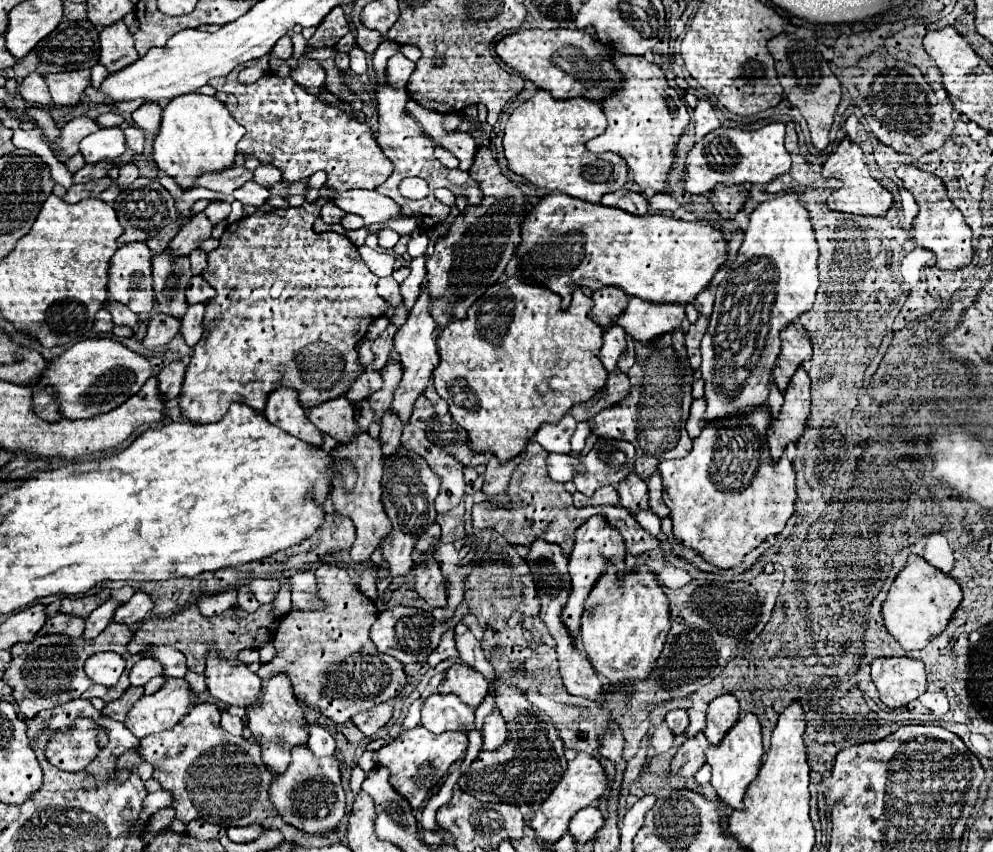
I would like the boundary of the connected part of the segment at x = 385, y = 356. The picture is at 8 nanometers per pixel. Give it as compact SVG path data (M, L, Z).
M390 323L386 327L386 331L372 341L372 353L374 353L374 363L372 363L372 369L382 369L388 359L390 359L390 351L394 349L394 343L392 343L392 337L396 333L396 327Z

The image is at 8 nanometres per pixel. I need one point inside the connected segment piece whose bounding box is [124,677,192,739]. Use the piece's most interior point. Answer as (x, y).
(151, 714)

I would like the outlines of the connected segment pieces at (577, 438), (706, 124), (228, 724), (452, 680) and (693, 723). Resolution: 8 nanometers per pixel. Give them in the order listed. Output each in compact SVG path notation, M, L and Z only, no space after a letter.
M579 422L571 437L571 448L574 452L580 452L585 446L587 437L592 433L587 422Z
M698 101L694 109L694 125L696 125L696 137L704 137L712 129L720 127L720 121L716 119L716 113L708 101Z
M222 711L222 727L232 735L242 735L242 719L228 715L228 711Z
M454 663L446 671L444 681L438 687L438 693L452 693L462 703L476 709L482 703L484 695L488 693L488 681L476 669L464 663Z
M688 709L688 715L690 715L690 725L688 725L688 729L686 729L684 735L686 735L688 739L692 739L698 731L702 731L702 729L706 727L706 723L704 723L706 715L700 713L700 711L694 711L694 709Z

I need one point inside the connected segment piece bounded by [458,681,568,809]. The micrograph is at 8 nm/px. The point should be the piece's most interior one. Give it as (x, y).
(530, 764)

